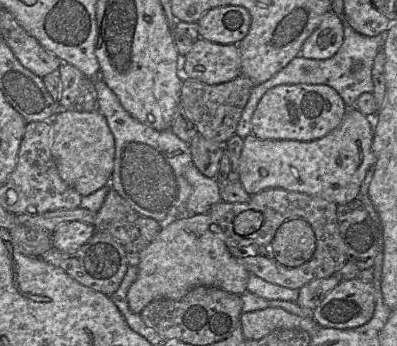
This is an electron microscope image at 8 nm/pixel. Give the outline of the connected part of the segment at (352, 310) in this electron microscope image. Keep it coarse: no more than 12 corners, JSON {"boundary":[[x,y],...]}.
{"boundary":[[347,280],[324,297],[312,318],[352,329],[372,318],[373,283]]}

